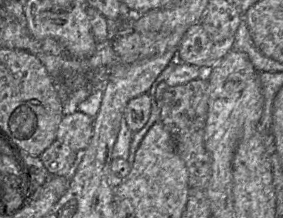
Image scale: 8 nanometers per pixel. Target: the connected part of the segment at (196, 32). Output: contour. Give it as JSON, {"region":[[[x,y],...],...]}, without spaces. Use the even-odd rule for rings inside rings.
{"region":[[[198,22],[186,31],[176,55],[181,62],[209,70],[234,48],[234,42],[234,36],[213,42]]]}

